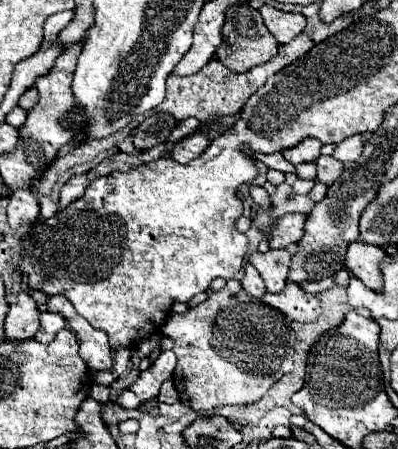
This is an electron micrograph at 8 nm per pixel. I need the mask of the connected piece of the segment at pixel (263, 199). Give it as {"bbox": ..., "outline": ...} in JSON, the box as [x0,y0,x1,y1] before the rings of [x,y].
{"bbox":[250,185,272,211],"outline":[[[250,185],[250,197],[254,199],[254,203],[256,203],[260,209],[264,209],[264,211],[270,211],[270,209],[272,209],[270,195],[268,195],[262,187],[258,187],[258,185]]]}

